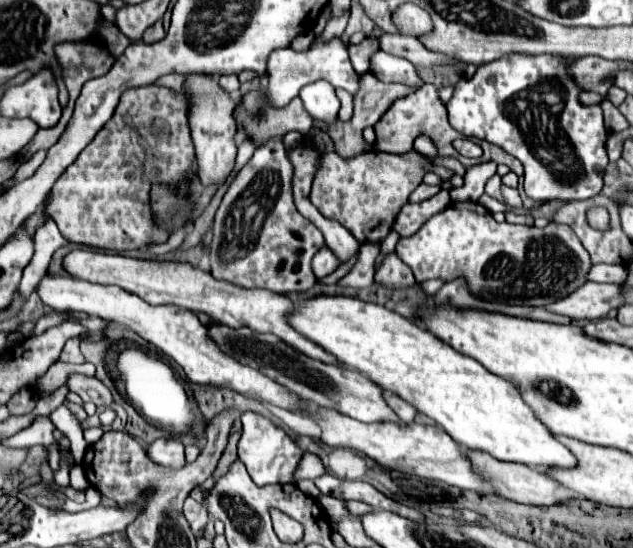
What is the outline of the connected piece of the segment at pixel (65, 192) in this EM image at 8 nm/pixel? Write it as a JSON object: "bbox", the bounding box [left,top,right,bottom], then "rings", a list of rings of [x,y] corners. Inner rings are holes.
{"bbox":[45,85,195,251],"rings":[[[159,85],[129,89],[127,93],[121,95],[121,101],[113,117],[103,125],[103,129],[93,137],[93,141],[79,153],[75,163],[71,163],[57,179],[45,209],[55,219],[61,235],[77,245],[89,245],[89,247],[109,249],[109,251],[127,251],[127,249],[145,247],[149,241],[165,243],[169,235],[163,229],[159,229],[151,219],[149,187],[153,183],[183,185],[189,181],[189,173],[193,167],[195,167],[195,153],[189,141],[185,93],[171,91]],[[153,121],[163,121],[167,125],[167,131],[153,129]]]}

